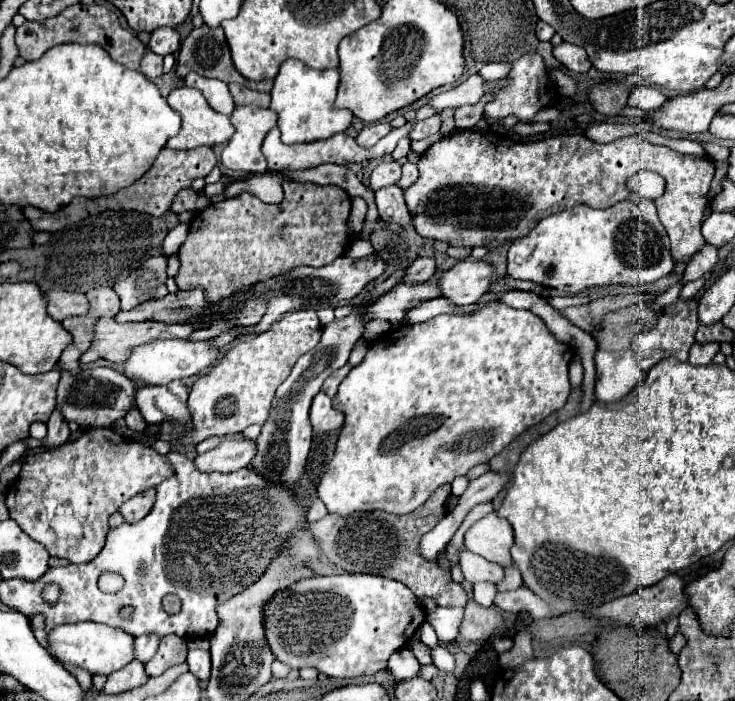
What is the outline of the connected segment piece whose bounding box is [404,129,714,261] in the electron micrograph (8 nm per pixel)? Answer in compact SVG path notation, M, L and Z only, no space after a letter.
M460 131L448 137L442 137L434 143L418 161L420 177L414 185L404 191L406 205L412 215L412 225L418 235L428 239L446 241L448 245L458 247L478 247L486 245L488 249L504 245L506 241L526 235L540 219L570 209L576 203L588 203L590 207L608 207L622 199L628 199L632 193L626 185L628 177L636 171L648 169L656 171L666 179L666 191L656 199L658 217L668 231L672 243L672 257L676 261L688 261L706 241L700 233L702 213L706 209L706 195L714 179L714 163L710 159L694 159L674 153L670 147L648 143L640 135L620 137L612 143L600 145L592 143L584 135L560 135L532 143L516 143L510 137L480 131Z

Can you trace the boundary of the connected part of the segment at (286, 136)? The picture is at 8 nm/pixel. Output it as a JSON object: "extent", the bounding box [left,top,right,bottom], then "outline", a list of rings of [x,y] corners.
{"extent":[270,59,354,143],"outline":[[[288,59],[280,65],[280,71],[274,79],[274,87],[270,93],[272,95],[270,109],[278,113],[278,127],[282,131],[284,143],[308,143],[328,139],[350,127],[350,121],[354,117],[352,111],[338,109],[334,105],[338,81],[340,81],[338,69],[316,71],[306,67],[298,59]]]}

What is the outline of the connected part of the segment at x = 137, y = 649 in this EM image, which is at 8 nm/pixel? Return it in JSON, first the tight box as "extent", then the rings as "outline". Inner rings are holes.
{"extent":[134,635,160,663],"outline":[[[144,635],[144,637],[136,639],[134,641],[134,659],[142,661],[142,663],[150,661],[158,649],[158,643],[160,643],[160,639],[156,635],[148,635],[148,637]]]}

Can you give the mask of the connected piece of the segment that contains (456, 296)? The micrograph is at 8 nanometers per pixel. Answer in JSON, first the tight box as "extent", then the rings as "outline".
{"extent":[440,261,496,305],"outline":[[[460,261],[440,279],[440,287],[446,299],[456,305],[474,305],[496,281],[496,267],[486,261]]]}

